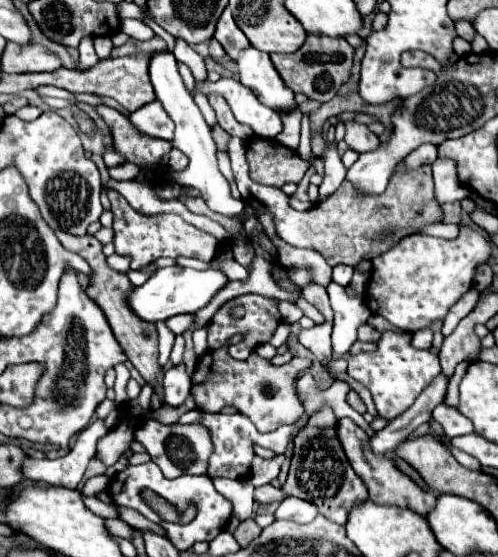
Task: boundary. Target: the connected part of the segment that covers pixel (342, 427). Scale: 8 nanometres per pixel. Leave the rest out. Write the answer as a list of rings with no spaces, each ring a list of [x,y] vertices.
[[[338,419],[336,423],[336,435],[340,439],[340,445],[352,465],[352,469],[356,471],[356,475],[366,483],[368,487],[368,499],[374,501],[374,503],[380,503],[380,505],[396,505],[396,507],[402,507],[402,509],[412,509],[416,511],[420,517],[428,517],[428,513],[434,509],[434,503],[436,503],[436,495],[430,493],[430,491],[422,491],[416,483],[412,483],[406,475],[402,475],[394,461],[390,457],[384,457],[384,455],[374,455],[370,451],[370,445],[368,445],[368,435],[364,433],[364,429],[360,429],[352,419]]]

